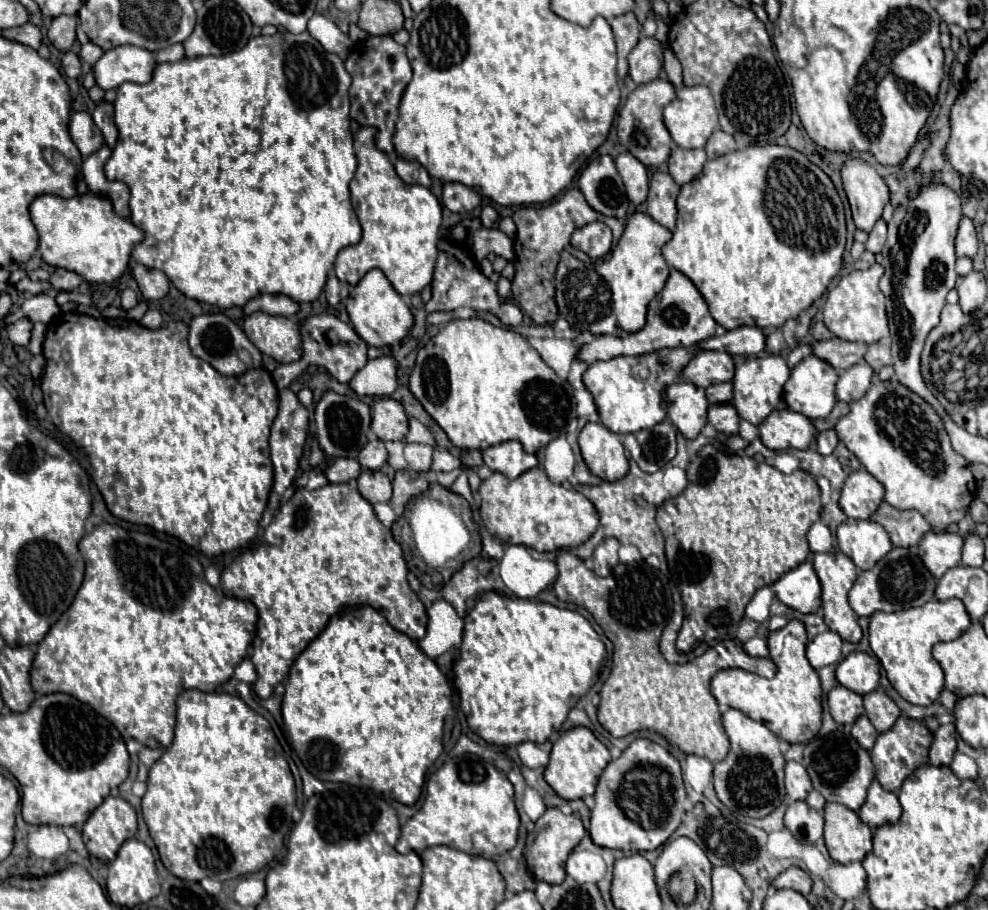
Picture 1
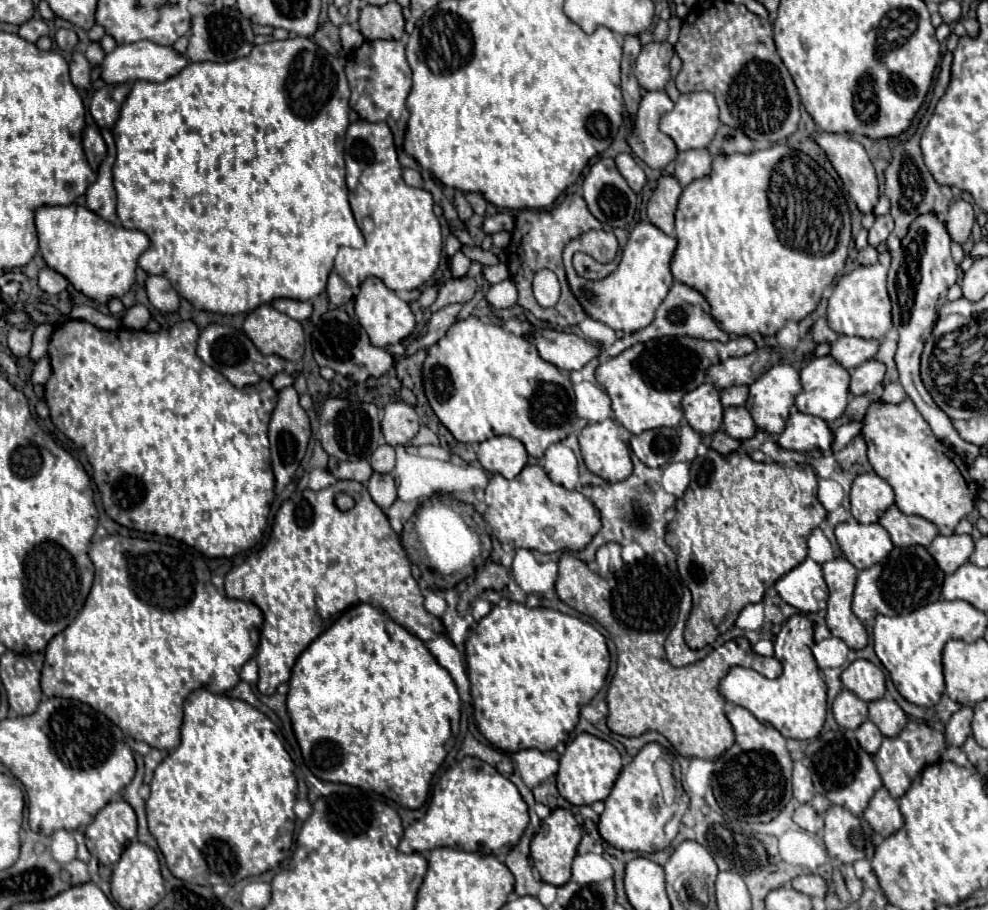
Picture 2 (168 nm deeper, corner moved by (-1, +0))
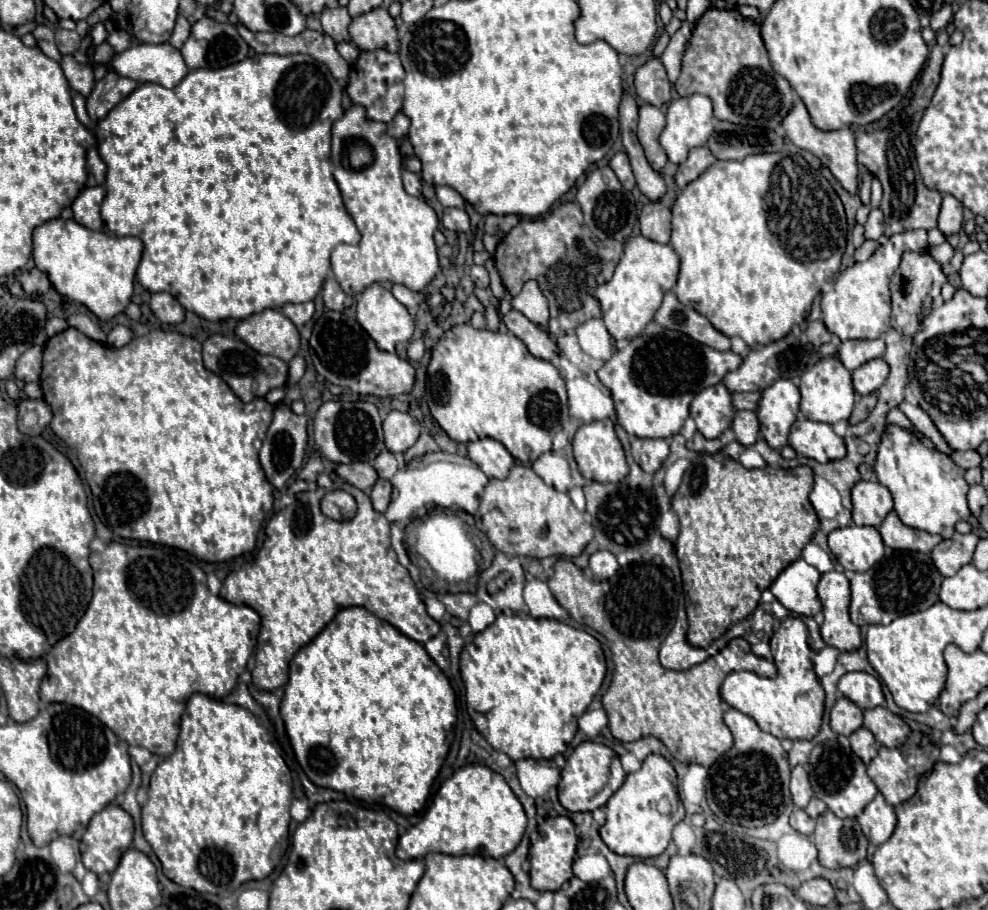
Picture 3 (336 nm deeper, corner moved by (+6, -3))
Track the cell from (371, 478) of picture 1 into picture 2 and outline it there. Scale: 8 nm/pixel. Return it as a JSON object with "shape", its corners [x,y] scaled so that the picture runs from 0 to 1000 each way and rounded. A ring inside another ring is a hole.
{"shape":[[[378,520],[378,524],[373,526],[371,531],[371,537],[373,537],[373,544],[378,546],[378,551],[388,559],[392,562],[398,551],[402,548],[402,540],[400,540],[400,529],[396,522],[388,522],[388,520]]]}

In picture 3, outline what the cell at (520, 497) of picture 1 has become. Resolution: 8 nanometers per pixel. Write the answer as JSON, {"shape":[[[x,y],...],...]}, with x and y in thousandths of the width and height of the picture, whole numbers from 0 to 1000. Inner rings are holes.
{"shape":[[[520,510],[514,525],[498,525],[486,547],[482,563],[482,578],[494,589],[504,607],[516,611],[585,611],[599,593],[599,576],[593,574],[591,565],[579,554],[577,545],[555,536],[547,523],[532,510]]]}

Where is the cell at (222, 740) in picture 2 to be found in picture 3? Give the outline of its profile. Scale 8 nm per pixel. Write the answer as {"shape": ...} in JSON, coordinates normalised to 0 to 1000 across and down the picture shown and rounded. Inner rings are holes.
{"shape":[[[194,763],[188,780],[184,785],[182,793],[182,809],[178,815],[178,824],[168,831],[152,853],[152,864],[150,864],[150,881],[144,886],[144,914],[150,927],[154,930],[156,938],[164,947],[164,958],[170,967],[188,974],[188,976],[198,976],[198,980],[215,980],[215,982],[229,982],[233,978],[239,978],[243,971],[251,967],[265,967],[269,965],[279,949],[283,947],[285,938],[291,932],[291,905],[294,905],[294,884],[296,884],[296,855],[289,837],[279,819],[274,814],[272,803],[261,793],[261,789],[251,782],[245,776],[239,774],[229,774],[223,769],[215,769],[209,763]]]}

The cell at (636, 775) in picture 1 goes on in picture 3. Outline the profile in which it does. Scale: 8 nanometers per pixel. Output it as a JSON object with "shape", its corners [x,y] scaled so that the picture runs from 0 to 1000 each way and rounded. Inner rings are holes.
{"shape":[[[668,829],[654,831],[650,844],[634,853],[632,862],[611,886],[611,892],[613,903],[607,908],[607,919],[619,936],[642,943],[662,943],[670,938],[680,923],[680,910],[692,899],[692,886],[684,870],[684,848],[680,840]],[[674,875],[680,884],[678,895],[666,892],[666,881]]]}

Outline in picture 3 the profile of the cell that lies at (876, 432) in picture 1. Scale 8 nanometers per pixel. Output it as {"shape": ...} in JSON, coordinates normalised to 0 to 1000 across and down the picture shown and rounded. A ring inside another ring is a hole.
{"shape":[[[899,466],[889,490],[889,501],[885,510],[885,521],[893,534],[897,534],[905,547],[905,563],[909,569],[921,578],[921,580],[931,580],[941,587],[951,587],[953,591],[964,591],[966,587],[966,576],[970,571],[978,571],[982,567],[982,558],[978,552],[980,543],[980,530],[976,527],[976,514],[970,512],[960,499],[953,499],[949,495],[941,495],[927,481],[923,475],[909,466]]]}

